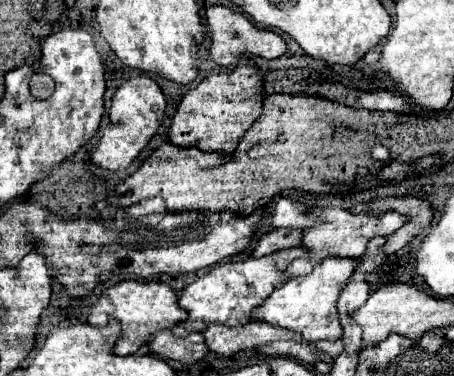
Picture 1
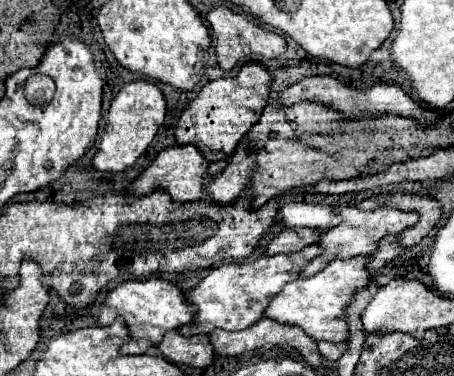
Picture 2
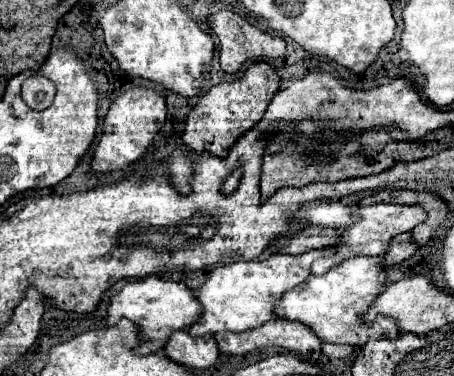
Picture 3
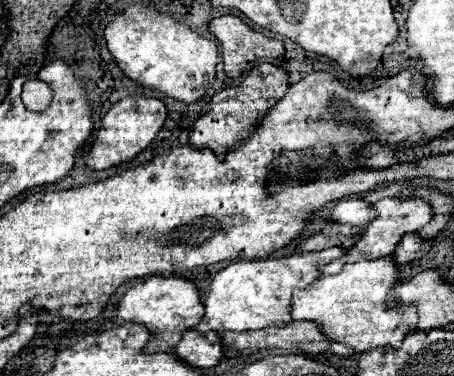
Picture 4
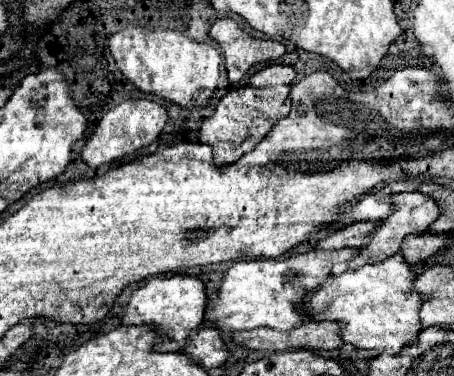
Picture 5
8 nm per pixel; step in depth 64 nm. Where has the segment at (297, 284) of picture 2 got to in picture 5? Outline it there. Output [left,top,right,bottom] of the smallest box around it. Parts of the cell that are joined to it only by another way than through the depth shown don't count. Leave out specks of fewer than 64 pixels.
[300,254,420,354]

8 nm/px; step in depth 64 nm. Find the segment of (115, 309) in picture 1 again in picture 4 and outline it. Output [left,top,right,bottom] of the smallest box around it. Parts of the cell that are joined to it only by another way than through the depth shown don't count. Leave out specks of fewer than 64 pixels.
[116,276,202,352]

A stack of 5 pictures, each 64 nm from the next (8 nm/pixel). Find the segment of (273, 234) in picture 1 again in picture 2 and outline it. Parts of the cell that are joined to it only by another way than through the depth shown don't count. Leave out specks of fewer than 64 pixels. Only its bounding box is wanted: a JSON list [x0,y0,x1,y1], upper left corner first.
[264,228,320,256]

